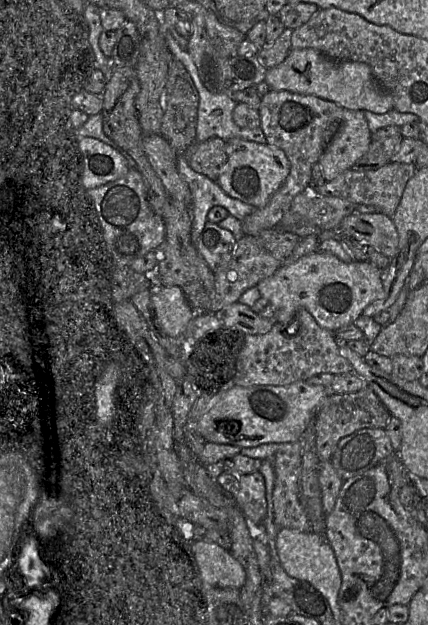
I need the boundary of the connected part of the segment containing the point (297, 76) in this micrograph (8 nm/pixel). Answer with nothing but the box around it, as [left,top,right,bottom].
[264,48,394,114]

